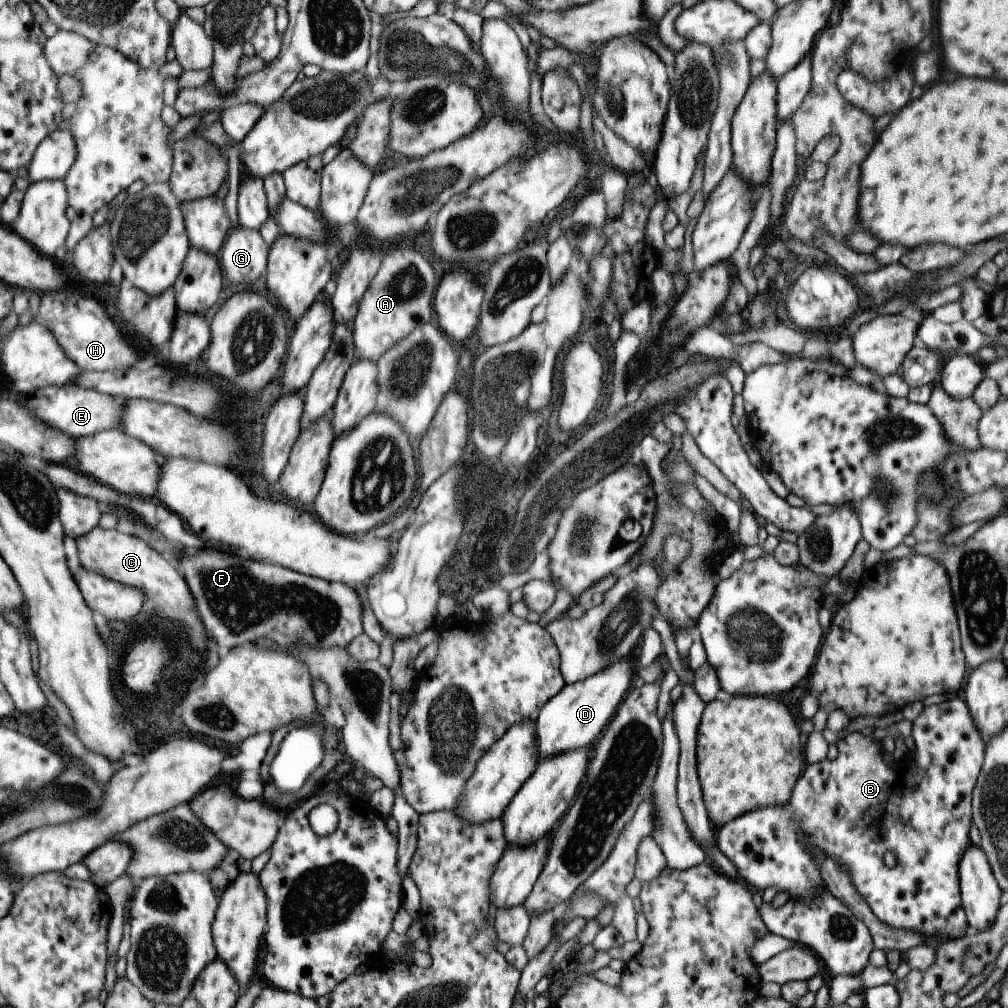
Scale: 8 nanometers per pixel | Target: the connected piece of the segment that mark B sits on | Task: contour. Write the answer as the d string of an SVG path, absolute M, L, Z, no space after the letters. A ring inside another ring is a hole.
M961 695L923 707L912 721L910 734L914 736L914 750L890 766L883 762L881 742L875 741L872 735L848 734L837 742L837 756L833 760L825 758L803 768L787 804L755 809L735 817L715 831L715 846L729 859L738 878L746 885L751 884L754 892L775 887L777 893L787 890L789 899L799 897L801 900L826 890L808 854L811 847L818 848L848 870L855 890L865 899L877 920L890 929L919 931L926 938L923 945L932 947L941 944L941 937L949 940L965 936L969 928L960 905L957 865L965 847L971 845L968 834L972 818L970 800L984 759L984 742ZM885 852L895 856L892 868L883 864Z

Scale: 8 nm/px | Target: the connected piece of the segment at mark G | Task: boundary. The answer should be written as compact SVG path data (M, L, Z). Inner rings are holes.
M239 224L230 229L217 254L225 283L255 282L265 272L267 253L259 230Z

